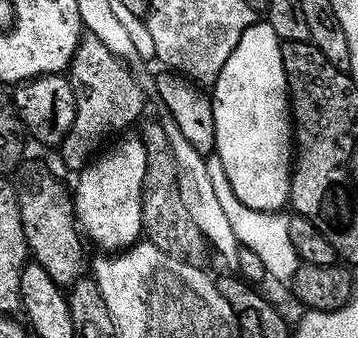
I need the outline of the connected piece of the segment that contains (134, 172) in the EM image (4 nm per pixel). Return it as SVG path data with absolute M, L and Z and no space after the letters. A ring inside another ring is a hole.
M140 136L128 137L121 137L115 145L108 148L113 150L105 149L99 157L79 171L77 178L80 179L76 182L76 190L74 189L75 216L79 225L83 233L88 233L104 252L127 251L135 247L142 238L146 148Z

